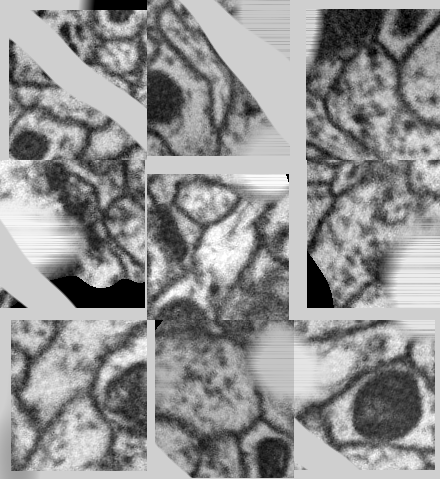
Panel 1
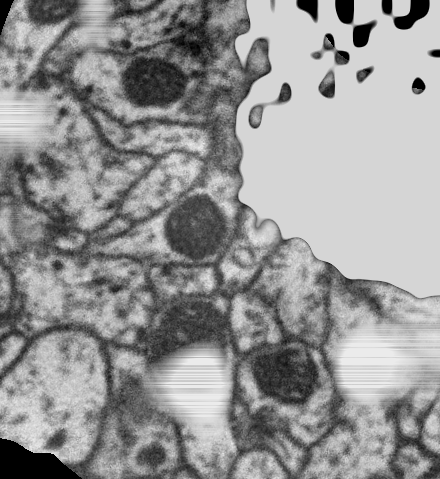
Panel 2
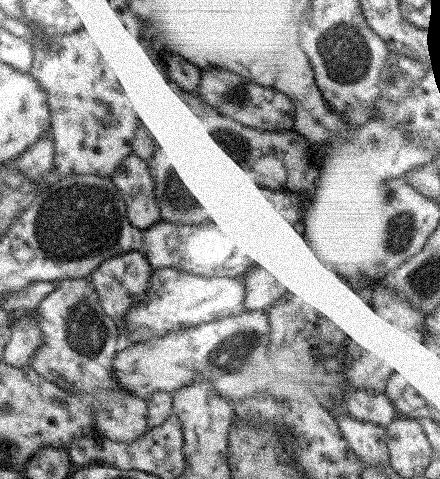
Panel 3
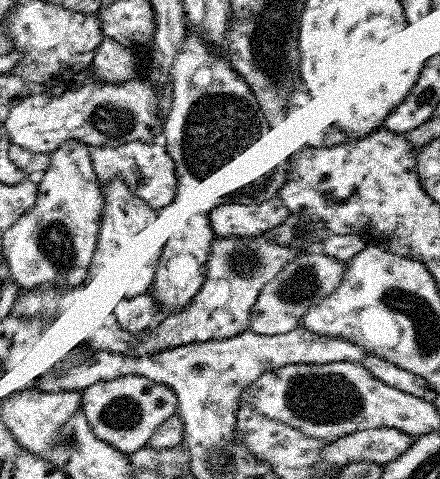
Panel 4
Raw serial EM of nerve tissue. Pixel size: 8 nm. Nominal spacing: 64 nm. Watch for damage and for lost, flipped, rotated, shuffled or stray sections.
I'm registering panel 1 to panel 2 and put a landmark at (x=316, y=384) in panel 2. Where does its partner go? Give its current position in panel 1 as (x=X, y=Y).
(x=116, y=370)

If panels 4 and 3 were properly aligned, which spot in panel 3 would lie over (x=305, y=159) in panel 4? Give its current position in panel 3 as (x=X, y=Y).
(x=69, y=155)

